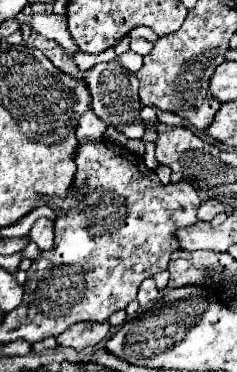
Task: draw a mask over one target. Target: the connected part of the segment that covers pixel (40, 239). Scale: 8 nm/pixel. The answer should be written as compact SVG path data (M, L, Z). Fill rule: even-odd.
M46 217L36 219L30 229L30 239L40 247L40 251L48 251L54 245L54 223Z

